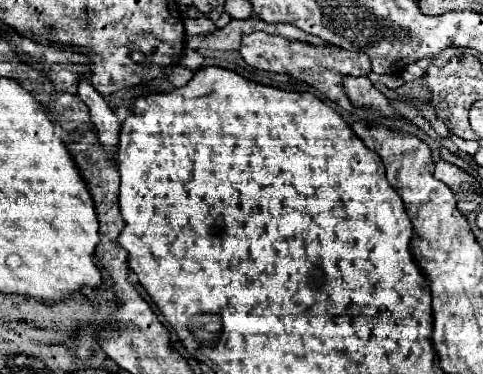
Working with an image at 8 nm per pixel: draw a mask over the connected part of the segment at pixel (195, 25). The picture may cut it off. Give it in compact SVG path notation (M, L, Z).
M200 16L198 18L184 18L184 29L189 36L204 35L212 33L217 30L216 25L206 16Z

